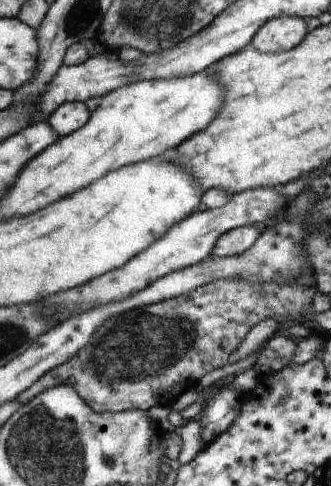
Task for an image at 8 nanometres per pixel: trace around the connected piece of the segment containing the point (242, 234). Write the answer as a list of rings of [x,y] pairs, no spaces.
[[[255,225],[233,228],[220,237],[211,256],[231,257],[242,254],[256,242],[262,230],[262,227]]]

